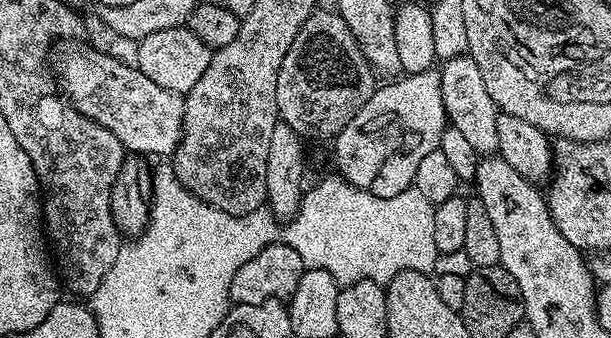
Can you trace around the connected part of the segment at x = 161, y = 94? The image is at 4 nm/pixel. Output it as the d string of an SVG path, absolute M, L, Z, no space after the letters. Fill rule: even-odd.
M77 45L62 55L57 69L55 65L55 80L70 105L99 123L99 127L107 127L130 154L169 159L177 150L183 131L185 98L153 83L136 64L128 65L109 53Z

